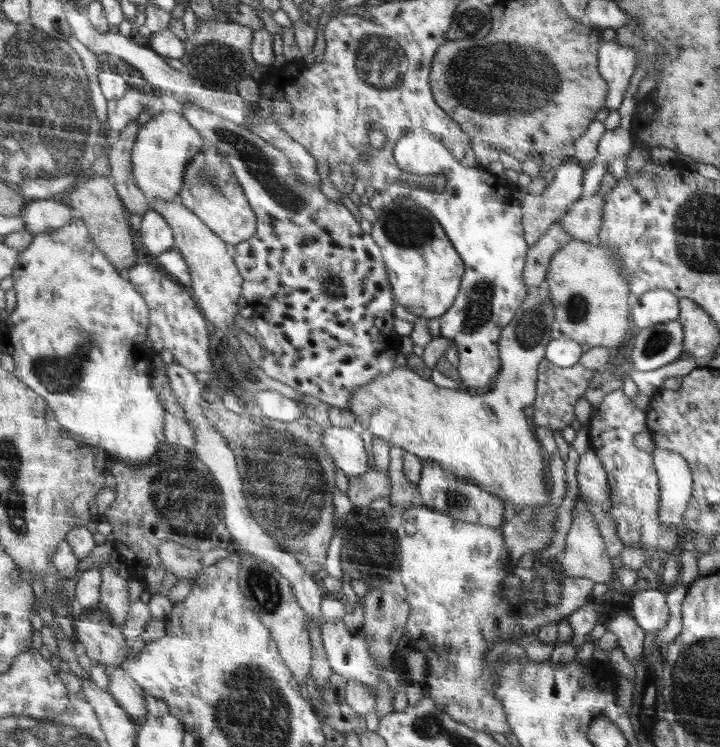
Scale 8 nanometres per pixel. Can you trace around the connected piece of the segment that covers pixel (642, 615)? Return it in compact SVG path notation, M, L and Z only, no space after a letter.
M660 588L636 591L631 594L631 615L639 628L656 633L666 628L670 616L666 605L666 593Z

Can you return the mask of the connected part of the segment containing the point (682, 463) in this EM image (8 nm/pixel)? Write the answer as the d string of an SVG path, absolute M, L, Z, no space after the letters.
M653 443L652 461L659 480L661 520L666 527L670 527L670 525L682 525L684 512L688 510L688 503L693 488L689 464L684 460L682 455L671 450L658 448L655 443Z

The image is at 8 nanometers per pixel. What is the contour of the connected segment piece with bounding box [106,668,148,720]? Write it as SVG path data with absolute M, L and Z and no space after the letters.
M124 669L109 670L109 686L106 689L133 720L144 714L148 716L142 688Z

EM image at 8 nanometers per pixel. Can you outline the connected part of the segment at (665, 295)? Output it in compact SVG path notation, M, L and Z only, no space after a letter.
M665 289L647 291L632 306L635 330L654 324L677 320L680 315L680 298Z

